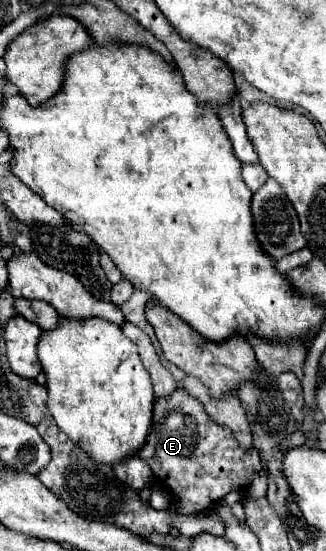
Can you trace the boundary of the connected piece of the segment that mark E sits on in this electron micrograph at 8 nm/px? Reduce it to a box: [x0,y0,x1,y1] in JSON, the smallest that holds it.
[137,386,261,514]

